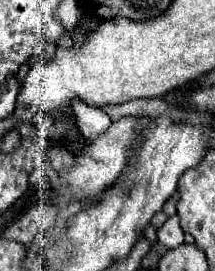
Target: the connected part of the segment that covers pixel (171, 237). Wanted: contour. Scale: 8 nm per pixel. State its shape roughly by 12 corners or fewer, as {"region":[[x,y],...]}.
{"region":[[171,216],[157,238],[167,248],[183,244],[179,218]]}

